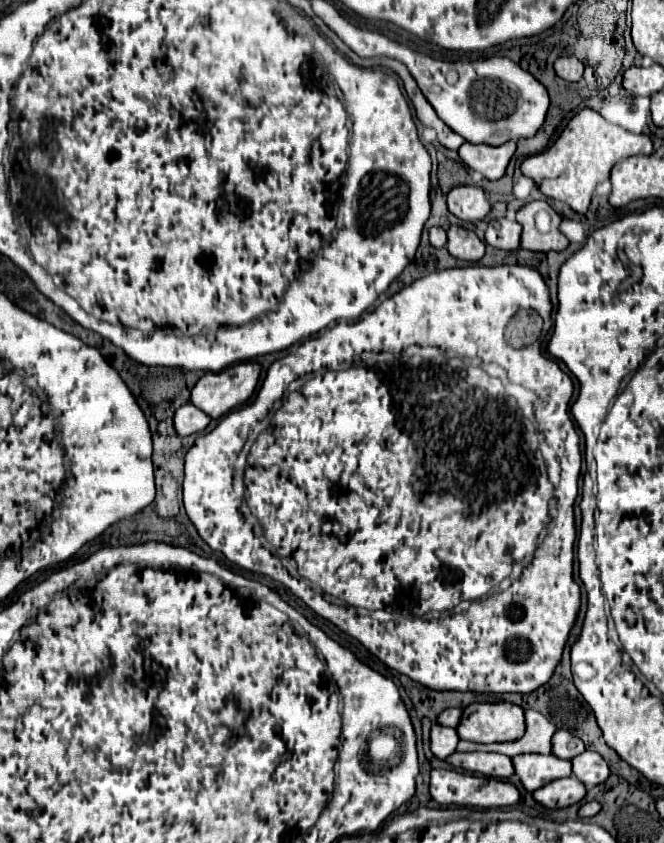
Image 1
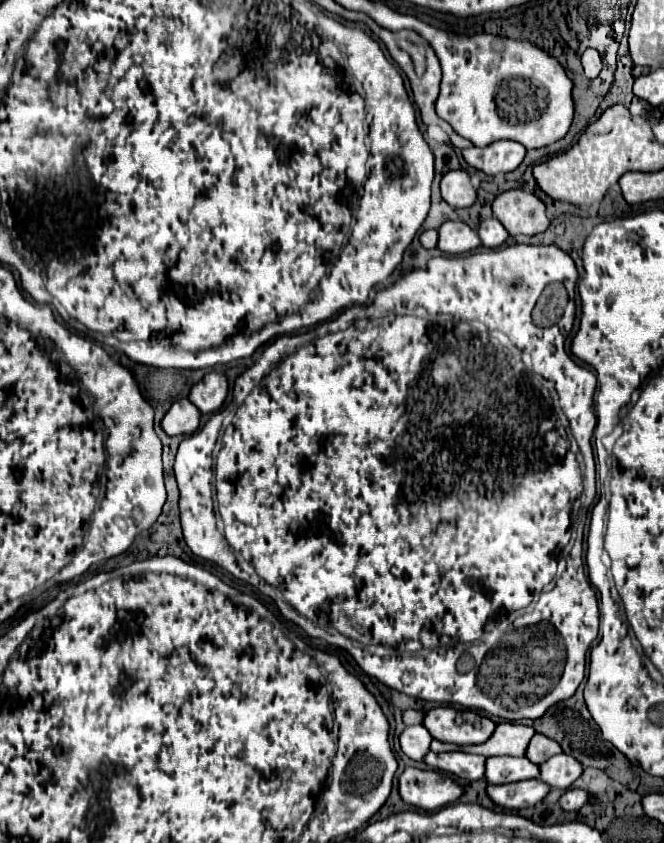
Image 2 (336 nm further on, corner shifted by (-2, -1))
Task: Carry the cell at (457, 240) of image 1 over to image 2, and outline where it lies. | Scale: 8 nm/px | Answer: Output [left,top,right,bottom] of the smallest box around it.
[438,220,480,254]

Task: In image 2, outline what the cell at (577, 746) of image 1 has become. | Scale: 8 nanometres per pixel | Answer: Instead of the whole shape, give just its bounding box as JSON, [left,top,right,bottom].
[526,734,562,764]

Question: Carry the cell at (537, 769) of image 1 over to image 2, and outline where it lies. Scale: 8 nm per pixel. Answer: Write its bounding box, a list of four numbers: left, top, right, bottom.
[486,756,538,784]

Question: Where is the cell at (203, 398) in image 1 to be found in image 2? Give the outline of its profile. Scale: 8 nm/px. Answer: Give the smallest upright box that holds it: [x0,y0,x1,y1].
[190,372,228,414]

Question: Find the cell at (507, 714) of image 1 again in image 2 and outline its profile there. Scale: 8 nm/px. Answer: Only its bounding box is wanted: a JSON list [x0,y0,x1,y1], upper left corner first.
[422,708,496,746]

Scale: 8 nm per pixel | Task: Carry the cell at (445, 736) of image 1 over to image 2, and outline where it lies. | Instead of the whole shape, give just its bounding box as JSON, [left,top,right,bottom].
[398,726,432,760]

